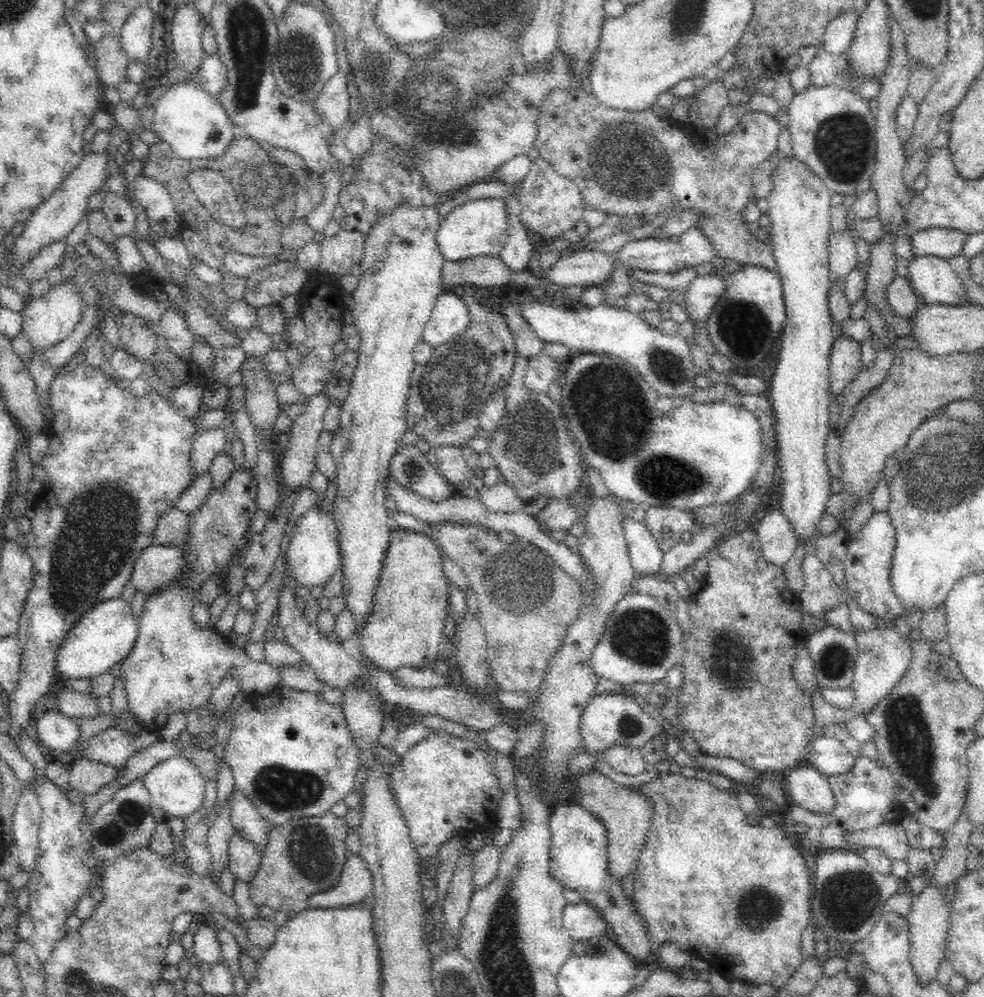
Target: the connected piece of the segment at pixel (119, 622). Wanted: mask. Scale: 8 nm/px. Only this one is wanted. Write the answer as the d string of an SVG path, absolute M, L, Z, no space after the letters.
M120 597L99 603L82 614L58 649L55 670L65 680L96 678L126 660L137 639L139 619Z

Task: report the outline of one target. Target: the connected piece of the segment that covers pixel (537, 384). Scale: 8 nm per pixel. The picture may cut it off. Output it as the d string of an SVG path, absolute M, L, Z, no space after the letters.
M543 351L530 358L524 374L526 391L530 395L547 395L550 384L558 380L558 372L564 366L564 361L554 362Z

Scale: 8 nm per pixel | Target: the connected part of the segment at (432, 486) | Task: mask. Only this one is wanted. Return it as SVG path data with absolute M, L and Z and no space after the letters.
M403 443L389 463L389 475L400 488L410 489L432 502L449 499L455 488L415 445Z

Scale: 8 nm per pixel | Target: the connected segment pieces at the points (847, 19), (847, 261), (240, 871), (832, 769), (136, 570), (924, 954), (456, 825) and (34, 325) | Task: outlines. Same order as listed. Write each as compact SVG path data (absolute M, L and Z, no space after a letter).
M856 10L836 16L826 28L821 47L838 60L844 58L844 54L852 46L858 20Z
M846 229L839 233L830 233L827 246L829 277L832 282L843 280L857 263L858 255L855 241L849 237Z
M238 831L230 842L229 870L234 880L250 885L261 868L262 857L254 849L254 844L246 841Z
M825 734L816 735L808 756L809 763L825 777L835 777L848 772L856 759L840 740Z
M181 545L147 546L134 562L129 583L147 594L161 589L179 575L184 555Z
M926 884L925 890L914 899L912 914L908 916L911 934L911 958L914 965L914 973L922 979L929 981L936 978L937 968L944 960L944 950L946 950L946 933L948 930L950 892L940 893L932 885Z
M438 731L432 738L410 747L401 757L400 769L391 769L390 785L396 793L401 814L417 847L424 905L431 908L437 897L436 888L424 877L424 860L438 853L443 843L454 834L473 836L476 831L494 828L498 823L498 779L494 769L477 747L468 740Z
M63 282L59 287L54 289L51 287L52 290L47 295L26 306L21 312L21 333L32 346L34 353L44 355L65 342L74 333L86 304L72 291L72 288L74 288L72 283Z

